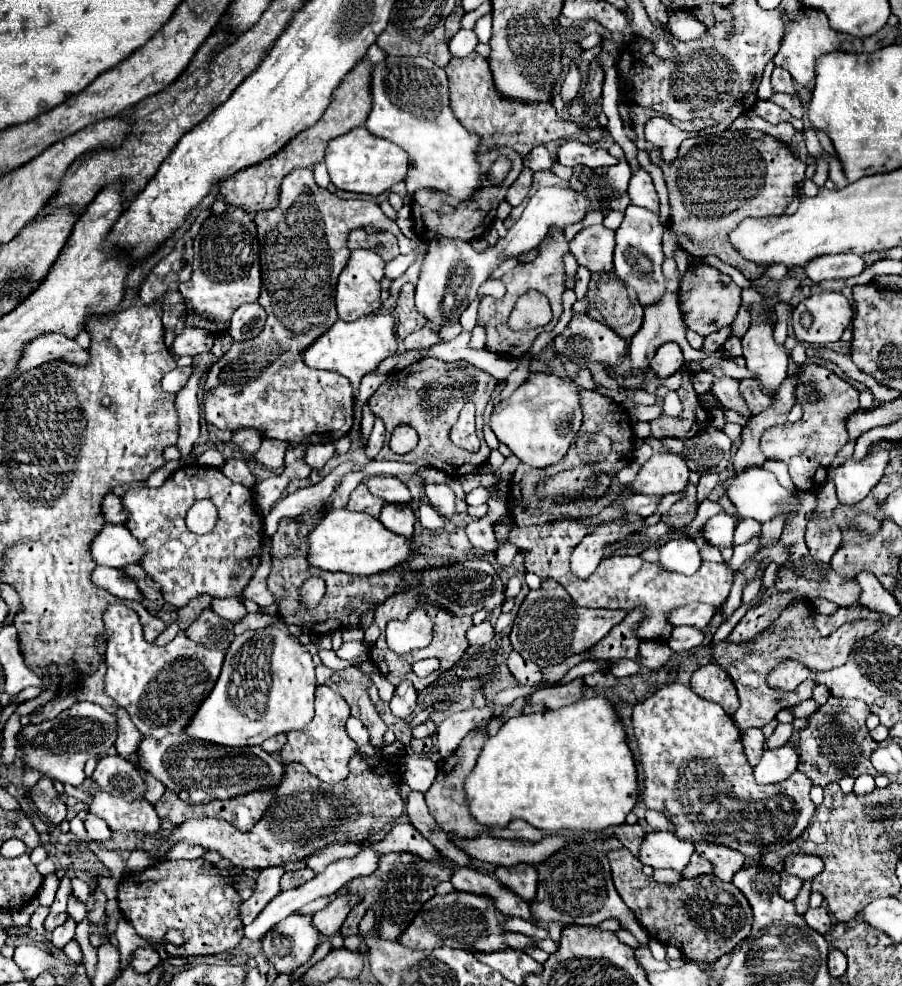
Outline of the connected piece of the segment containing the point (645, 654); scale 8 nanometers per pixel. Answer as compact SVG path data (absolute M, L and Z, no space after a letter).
M641 642L641 646L639 646L641 664L651 668L651 670L661 668L672 654L671 648L663 642Z

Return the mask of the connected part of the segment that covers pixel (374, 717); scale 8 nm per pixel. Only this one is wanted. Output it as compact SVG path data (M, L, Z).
M319 664L315 668L317 672L317 684L327 684L329 688L333 688L339 696L345 698L345 702L351 706L351 714L361 718L361 722L365 724L365 728L371 734L371 746L381 748L383 746L383 732L387 730L385 722L381 720L381 716L377 714L375 706L371 704L371 698L367 694L367 686L371 684L369 676L363 674L357 668L345 668L339 672L341 680L333 682L331 680L331 670L325 668L323 664Z

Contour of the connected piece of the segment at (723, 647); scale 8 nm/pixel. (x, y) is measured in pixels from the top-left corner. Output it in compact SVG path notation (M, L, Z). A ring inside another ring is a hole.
M793 600L785 608L785 612L781 612L781 616L775 620L775 624L769 630L765 630L763 634L759 634L753 642L749 642L749 644L727 644L723 640L723 642L717 642L713 646L713 662L723 666L725 672L731 676L731 680L737 688L739 700L741 700L739 710L733 714L733 722L739 728L751 728L751 726L763 728L775 718L775 714L781 708L795 706L795 704L811 698L811 692L815 688L813 680L805 680L797 688L797 692L785 692L779 688L771 688L767 684L767 676L777 664L781 664L783 660L797 660L797 662L805 664L807 668L833 670L835 666L841 666L847 660L847 654L849 654L851 646L855 644L855 640L869 636L871 632L881 628L881 622L857 620L857 622L851 622L847 626L841 626L841 630L837 630L837 634L823 638L813 628L813 616L815 616L815 610L813 610L813 604L809 600Z

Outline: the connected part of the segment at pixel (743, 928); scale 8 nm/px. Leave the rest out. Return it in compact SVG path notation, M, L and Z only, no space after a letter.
M627 848L613 850L607 858L611 864L613 884L623 902L637 916L639 924L651 938L677 946L689 960L711 964L749 936L753 912L747 898L735 884L717 880L713 874L683 878L675 884L661 884L641 872L641 862Z

